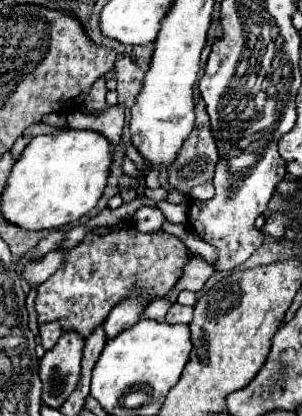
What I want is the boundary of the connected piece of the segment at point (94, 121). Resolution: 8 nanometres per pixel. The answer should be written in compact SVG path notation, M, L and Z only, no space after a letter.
M114 104L106 106L106 110L98 114L84 114L84 112L72 112L68 114L70 128L82 128L82 130L96 130L104 134L114 146L120 142L122 126L124 126L124 106Z

